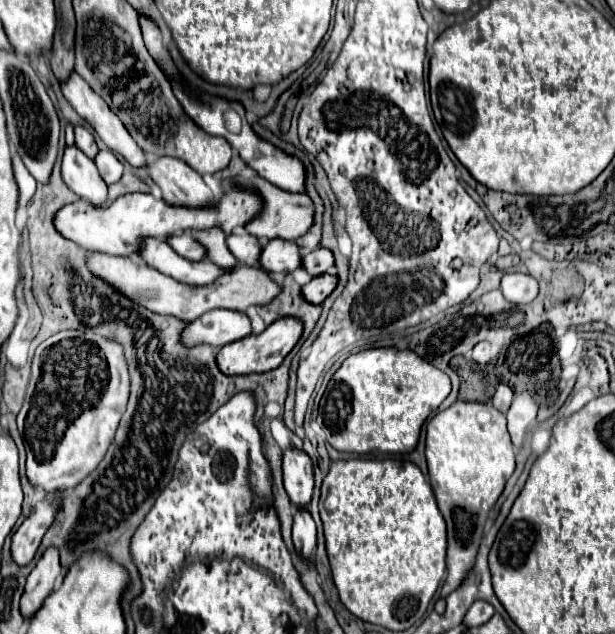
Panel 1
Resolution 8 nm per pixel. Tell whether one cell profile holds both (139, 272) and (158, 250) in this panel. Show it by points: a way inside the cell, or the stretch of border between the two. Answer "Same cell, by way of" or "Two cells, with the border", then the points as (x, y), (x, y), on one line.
Two cells, with the border (138, 257), (149, 267), (154, 267), (157, 271), (173, 277), (179, 283), (200, 286)

